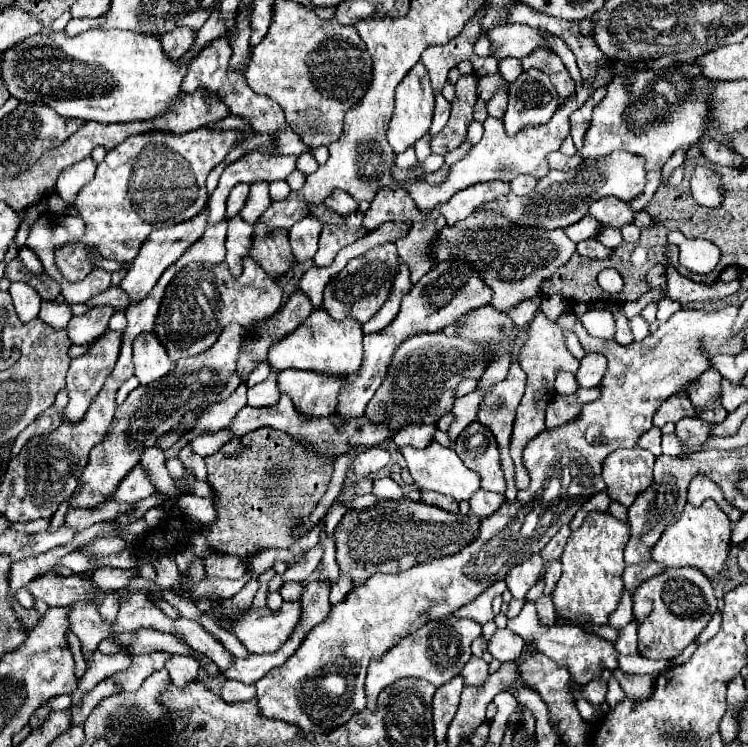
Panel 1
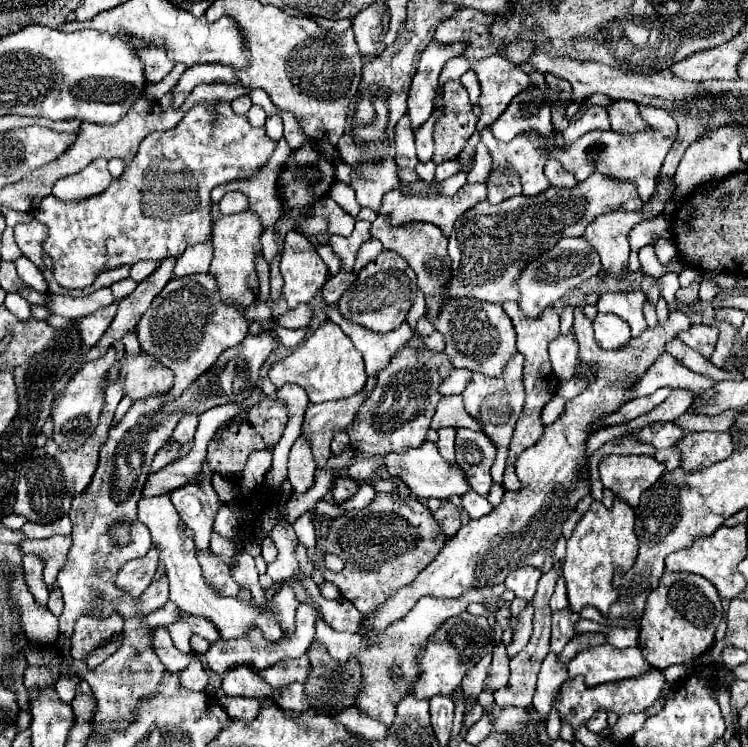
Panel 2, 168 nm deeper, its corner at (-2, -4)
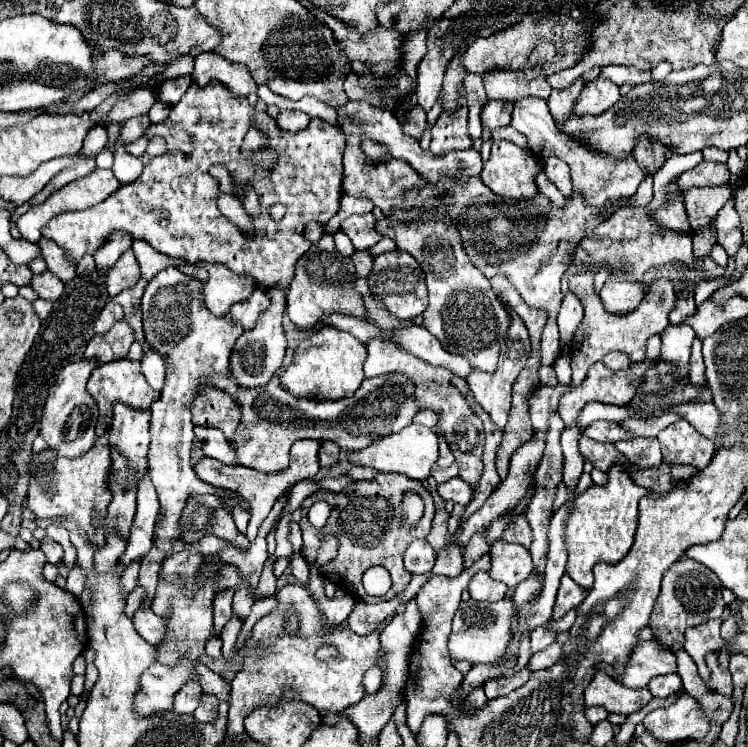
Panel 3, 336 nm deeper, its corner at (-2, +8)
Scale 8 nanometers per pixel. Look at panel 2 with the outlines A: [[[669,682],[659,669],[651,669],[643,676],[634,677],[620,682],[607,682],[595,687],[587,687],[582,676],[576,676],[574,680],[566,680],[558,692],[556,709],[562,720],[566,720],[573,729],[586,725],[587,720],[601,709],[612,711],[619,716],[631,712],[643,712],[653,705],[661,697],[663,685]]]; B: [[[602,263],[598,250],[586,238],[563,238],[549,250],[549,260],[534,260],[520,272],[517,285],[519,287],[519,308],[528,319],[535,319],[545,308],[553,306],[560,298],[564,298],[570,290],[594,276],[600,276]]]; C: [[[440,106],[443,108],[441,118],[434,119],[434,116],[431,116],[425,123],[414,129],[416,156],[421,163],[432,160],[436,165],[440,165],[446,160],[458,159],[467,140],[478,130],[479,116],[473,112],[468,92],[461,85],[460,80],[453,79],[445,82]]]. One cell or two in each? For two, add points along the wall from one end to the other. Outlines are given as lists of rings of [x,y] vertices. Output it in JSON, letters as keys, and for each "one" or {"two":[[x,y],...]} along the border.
{"A":"one","B":"one","C":{"two":[[436,119],[433,127],[432,159]]}}

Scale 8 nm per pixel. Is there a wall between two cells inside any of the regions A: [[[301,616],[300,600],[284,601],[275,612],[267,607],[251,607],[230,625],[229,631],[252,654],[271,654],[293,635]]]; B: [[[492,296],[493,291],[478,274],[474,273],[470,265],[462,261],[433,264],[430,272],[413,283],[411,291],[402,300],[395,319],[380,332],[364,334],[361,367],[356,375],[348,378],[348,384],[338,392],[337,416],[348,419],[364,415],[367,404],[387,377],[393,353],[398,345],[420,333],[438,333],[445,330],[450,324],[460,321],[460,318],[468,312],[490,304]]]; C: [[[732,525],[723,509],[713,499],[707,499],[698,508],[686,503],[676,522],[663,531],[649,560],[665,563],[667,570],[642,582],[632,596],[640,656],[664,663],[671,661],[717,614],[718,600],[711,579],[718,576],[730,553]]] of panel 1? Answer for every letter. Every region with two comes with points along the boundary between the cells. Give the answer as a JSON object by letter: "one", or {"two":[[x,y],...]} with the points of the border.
{"A":"one","B":"one","C":{"two":[[668,567],[696,567],[710,579]]}}

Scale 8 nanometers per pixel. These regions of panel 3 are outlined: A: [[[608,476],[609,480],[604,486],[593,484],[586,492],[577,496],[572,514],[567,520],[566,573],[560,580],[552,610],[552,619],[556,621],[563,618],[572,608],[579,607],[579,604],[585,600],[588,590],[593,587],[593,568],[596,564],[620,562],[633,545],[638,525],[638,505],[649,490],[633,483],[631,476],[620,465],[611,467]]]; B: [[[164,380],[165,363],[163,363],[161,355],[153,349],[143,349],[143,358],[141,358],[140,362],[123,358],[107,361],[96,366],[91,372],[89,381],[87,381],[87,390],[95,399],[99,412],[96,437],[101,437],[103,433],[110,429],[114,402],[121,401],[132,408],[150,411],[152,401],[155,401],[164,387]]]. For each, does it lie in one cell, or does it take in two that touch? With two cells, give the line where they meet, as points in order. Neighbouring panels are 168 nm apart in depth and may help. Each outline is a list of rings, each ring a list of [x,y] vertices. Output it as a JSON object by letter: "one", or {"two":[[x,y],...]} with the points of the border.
{"A":{"two":[[566,572],[576,582],[587,591]]},"B":{"two":[[140,362],[139,367],[144,378],[159,392]]}}

